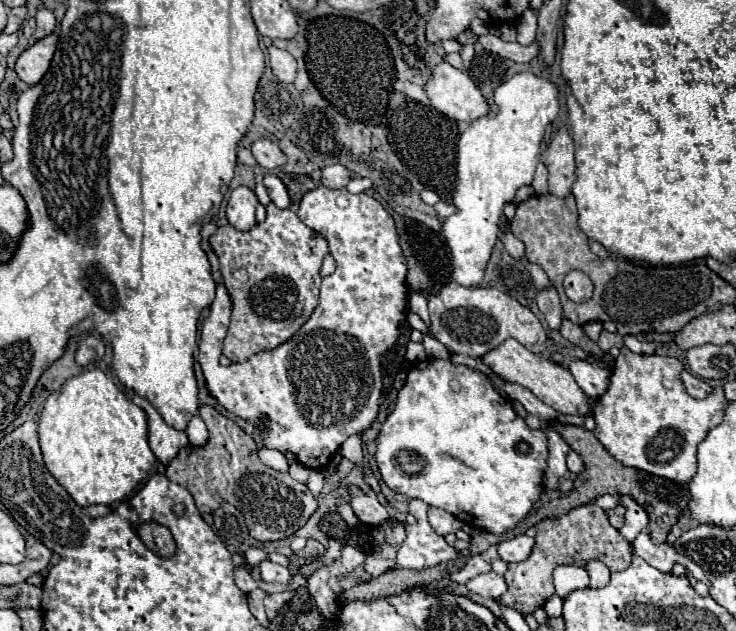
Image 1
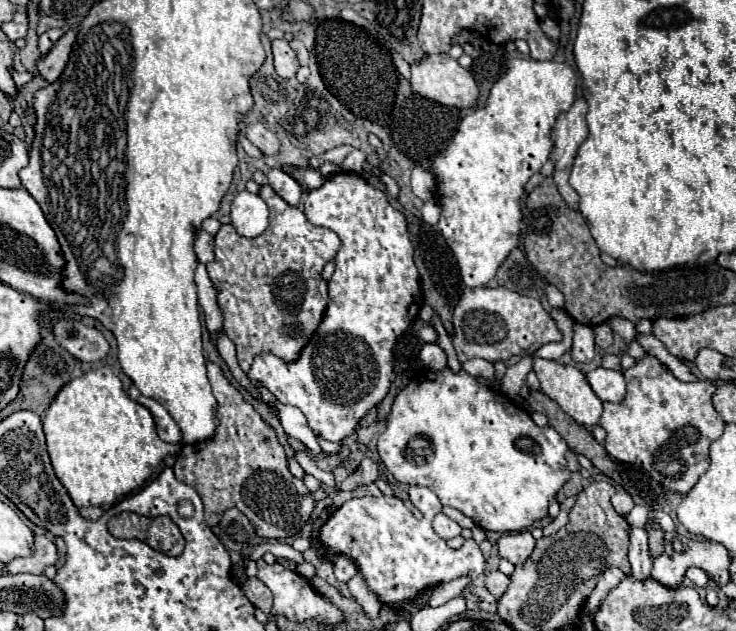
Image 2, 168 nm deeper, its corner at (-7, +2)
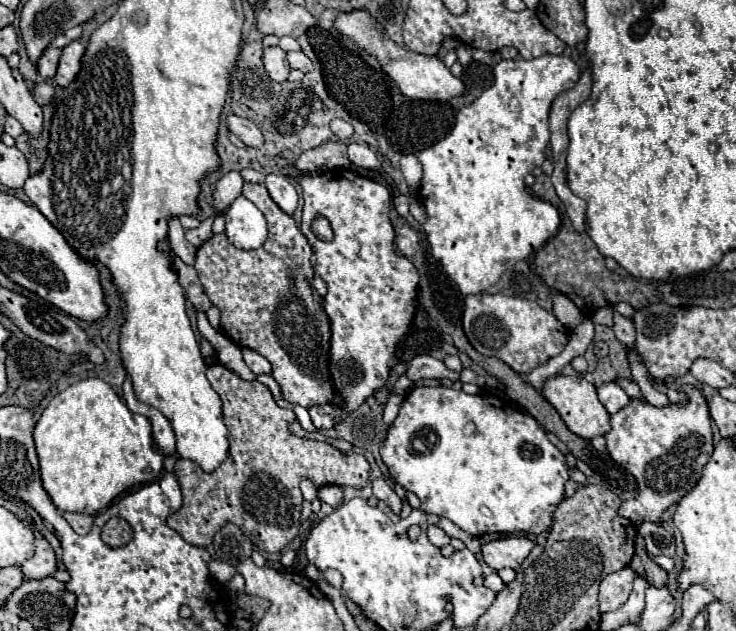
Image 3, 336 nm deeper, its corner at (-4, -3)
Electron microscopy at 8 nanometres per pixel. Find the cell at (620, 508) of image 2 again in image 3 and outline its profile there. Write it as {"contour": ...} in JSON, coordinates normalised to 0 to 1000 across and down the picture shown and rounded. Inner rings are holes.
{"contour":[[[931,610],[925,620],[936,626],[933,642],[893,648],[879,635],[857,632],[852,645],[830,658],[830,683],[822,689],[827,721],[863,756],[868,778],[863,794],[845,796],[840,813],[860,829],[895,829],[898,813],[923,797],[923,791],[947,769],[952,746],[969,718],[966,661],[955,623],[936,610]]]}

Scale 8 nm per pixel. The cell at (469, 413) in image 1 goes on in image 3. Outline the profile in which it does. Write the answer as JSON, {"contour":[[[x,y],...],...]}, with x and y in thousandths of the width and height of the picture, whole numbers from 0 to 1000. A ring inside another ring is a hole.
{"contour":[[[564,613],[561,623],[556,623],[542,648],[542,658],[534,670],[534,677],[529,680],[520,705],[518,705],[518,727],[520,734],[529,740],[529,750],[534,756],[537,765],[542,765],[550,778],[558,778],[569,788],[572,794],[572,807],[580,816],[594,816],[594,819],[607,819],[610,826],[615,826],[624,838],[651,851],[659,845],[740,845],[749,838],[751,832],[751,810],[754,803],[762,797],[765,784],[768,784],[768,762],[773,759],[773,740],[768,731],[768,721],[746,699],[743,686],[738,683],[738,677],[719,658],[719,655],[708,655],[702,648],[697,648],[694,642],[683,639],[681,632],[670,629],[670,626],[635,626],[629,620],[618,620],[610,613]]]}

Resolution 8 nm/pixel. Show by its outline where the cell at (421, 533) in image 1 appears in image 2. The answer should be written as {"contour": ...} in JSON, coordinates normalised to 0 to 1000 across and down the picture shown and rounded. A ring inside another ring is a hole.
{"contour":[[[573,770],[557,773],[557,796],[573,811],[573,821],[563,821],[549,796],[538,786],[492,786],[465,799],[454,818],[438,834],[435,856],[451,878],[476,881],[486,903],[495,910],[500,929],[527,960],[543,964],[552,951],[560,951],[576,932],[592,922],[611,922],[622,913],[647,916],[658,906],[660,887],[644,856],[633,856],[628,868],[609,868],[590,837],[587,824],[601,805],[595,786]]]}

